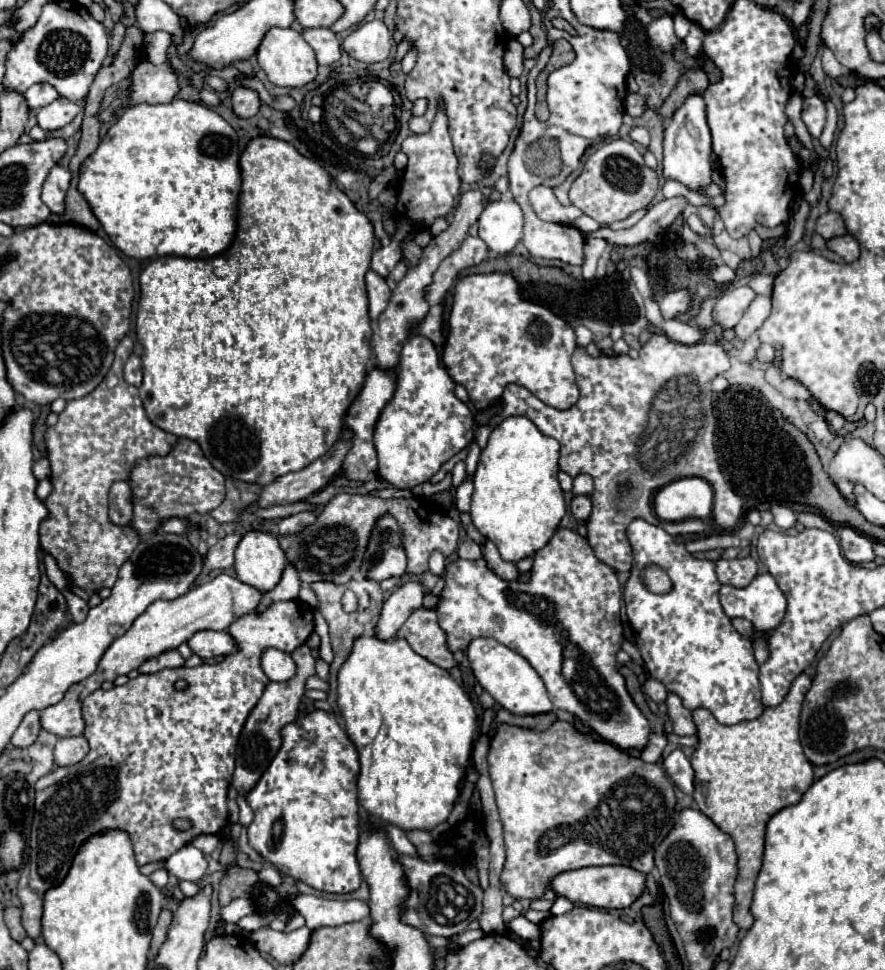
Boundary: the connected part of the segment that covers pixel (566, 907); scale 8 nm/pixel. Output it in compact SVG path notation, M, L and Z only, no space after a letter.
M557 897L549 911L551 911L551 915L563 915L563 913L571 911L571 907L573 907L573 903L571 903L569 899L565 899L565 897Z

